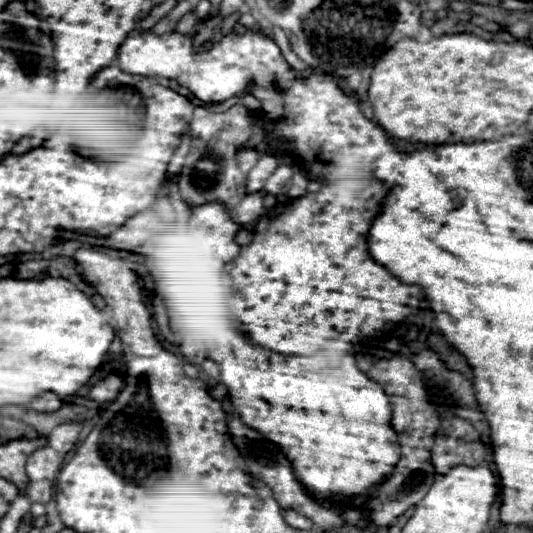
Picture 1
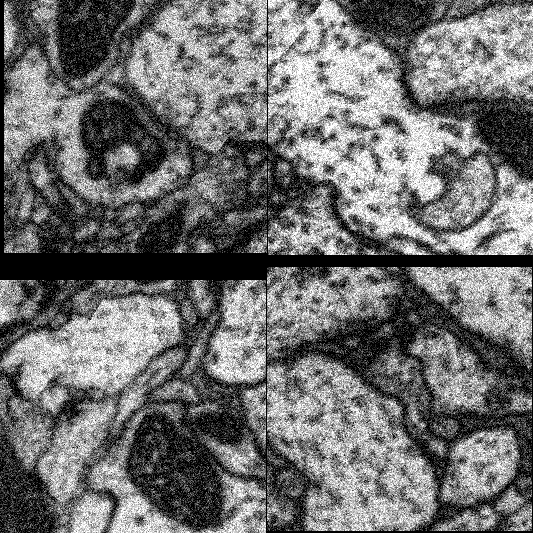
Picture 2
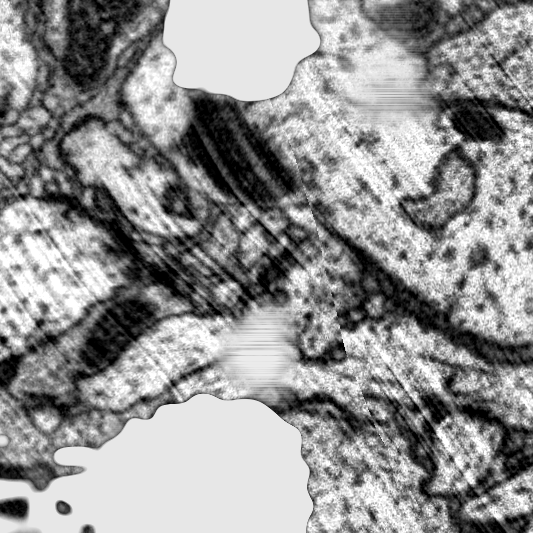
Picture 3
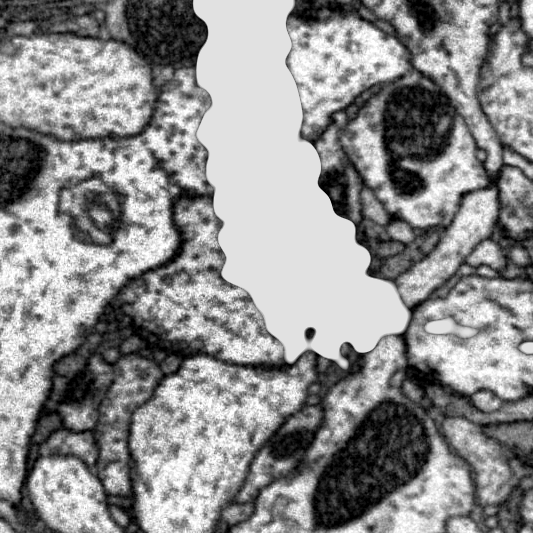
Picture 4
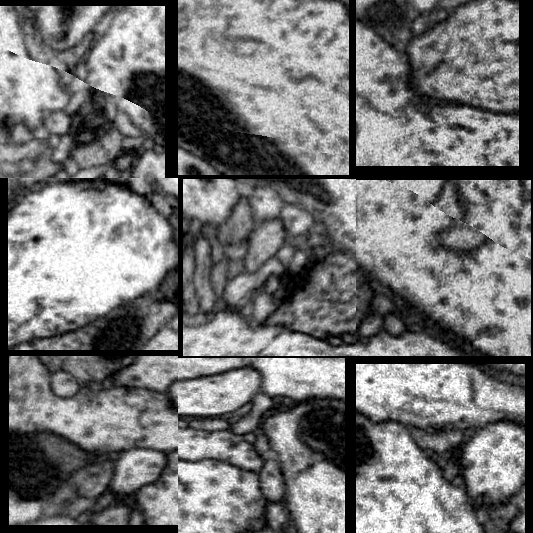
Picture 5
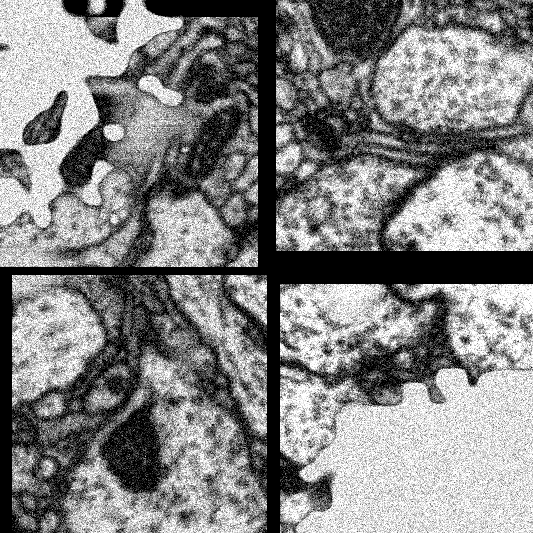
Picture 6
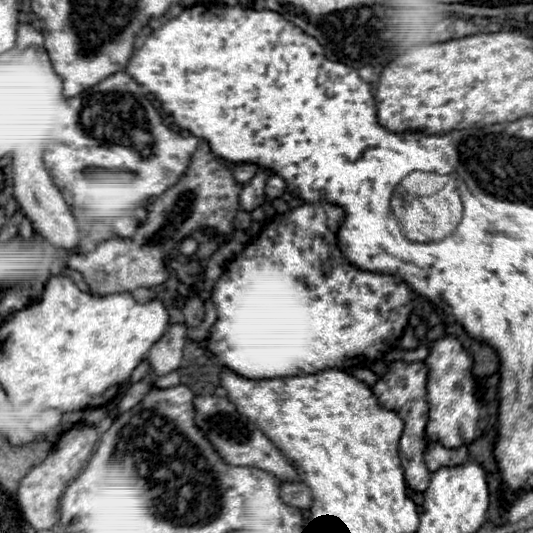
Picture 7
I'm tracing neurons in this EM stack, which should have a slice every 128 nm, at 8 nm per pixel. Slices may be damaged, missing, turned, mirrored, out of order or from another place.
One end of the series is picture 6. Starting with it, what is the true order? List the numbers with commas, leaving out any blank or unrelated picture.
6, 1, 4, 7, 2, 3, 5

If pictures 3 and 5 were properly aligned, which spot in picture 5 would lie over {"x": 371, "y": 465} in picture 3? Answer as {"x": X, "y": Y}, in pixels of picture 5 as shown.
{"x": 382, "y": 474}

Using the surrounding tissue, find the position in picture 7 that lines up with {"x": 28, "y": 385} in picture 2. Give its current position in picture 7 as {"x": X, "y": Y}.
{"x": 38, "y": 384}

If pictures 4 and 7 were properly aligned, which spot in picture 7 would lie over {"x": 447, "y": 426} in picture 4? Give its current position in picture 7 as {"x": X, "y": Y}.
{"x": 81, "y": 446}

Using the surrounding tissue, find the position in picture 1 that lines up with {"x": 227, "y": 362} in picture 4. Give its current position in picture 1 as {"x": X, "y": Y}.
{"x": 305, "y": 362}

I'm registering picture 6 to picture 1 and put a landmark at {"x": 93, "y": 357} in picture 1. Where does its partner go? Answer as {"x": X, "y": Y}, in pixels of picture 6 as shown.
{"x": 100, "y": 357}

